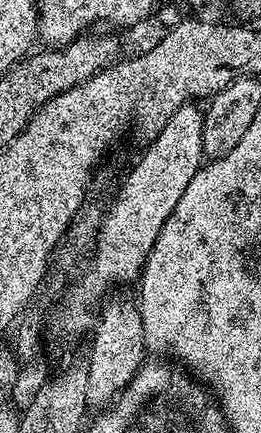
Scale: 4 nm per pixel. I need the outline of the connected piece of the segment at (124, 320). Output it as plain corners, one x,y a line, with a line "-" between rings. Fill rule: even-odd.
114,294
102,303
98,311
99,319
96,322
94,319
93,322
95,335
91,338
91,358
87,362
87,405
91,408
110,406
131,383
145,361
143,325
138,301
134,297
126,298
123,294

